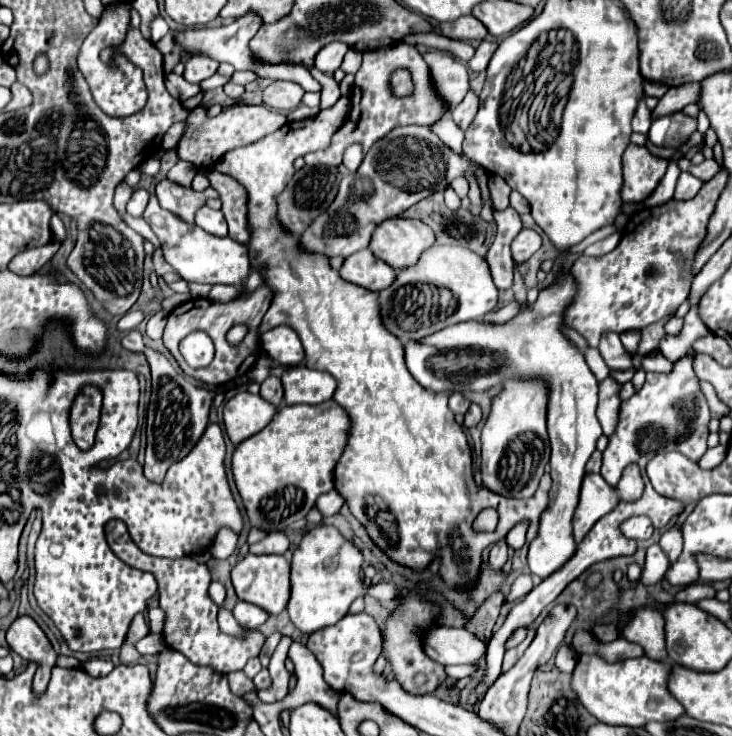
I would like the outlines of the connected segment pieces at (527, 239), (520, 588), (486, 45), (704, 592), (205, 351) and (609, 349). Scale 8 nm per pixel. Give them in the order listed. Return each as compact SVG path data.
M521 229L521 233L511 243L511 251L513 251L515 263L527 261L539 247L541 247L539 233L533 231L533 229Z
M520 575L511 586L509 595L505 598L505 603L511 603L516 598L522 598L533 589L533 582L529 575Z
M483 40L476 49L473 59L469 61L469 69L473 69L473 71L485 71L491 59L491 55L495 53L497 47L497 42Z
M691 583L691 585L687 585L687 587L683 587L683 589L677 591L675 601L693 603L693 601L699 601L699 599L705 599L705 597L713 597L713 595L715 595L715 589L713 589L713 587Z
M193 331L191 335L183 338L179 349L188 365L195 369L207 367L213 359L213 343L201 331Z
M607 333L601 337L601 343L599 343L599 351L601 351L601 357L605 359L607 367L611 371L627 371L627 369L633 369L633 357L631 353L627 353L627 349L623 347L619 335L615 333Z

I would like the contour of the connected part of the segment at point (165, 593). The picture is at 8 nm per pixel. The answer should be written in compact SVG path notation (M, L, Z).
M113 519L105 525L105 537L107 537L109 547L115 549L115 555L121 561L127 561L131 567L137 567L137 569L143 569L143 571L149 571L155 575L155 579L159 583L159 605L167 613L163 637L171 649L183 653L191 663L203 665L203 667L215 667L223 675L243 669L243 665L251 657L259 655L259 651L265 643L263 633L247 631L247 635L243 635L243 637L233 637L233 635L221 633L221 629L217 625L217 605L209 599L209 593L207 593L211 575L209 575L209 569L205 563L199 563L191 557L165 559L165 557L147 555L133 543L133 539L127 533L127 527L117 519Z

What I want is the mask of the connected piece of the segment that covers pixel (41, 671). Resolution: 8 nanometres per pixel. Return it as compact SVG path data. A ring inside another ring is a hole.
M21 615L7 629L7 643L11 651L21 655L23 659L39 663L32 688L35 694L41 695L43 689L47 689L47 683L51 679L51 667L55 665L57 659L57 653L51 647L47 635L29 615Z

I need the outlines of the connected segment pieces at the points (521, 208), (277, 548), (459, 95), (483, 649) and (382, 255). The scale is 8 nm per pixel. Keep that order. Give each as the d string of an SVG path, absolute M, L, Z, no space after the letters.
M512 191L509 197L510 206L520 215L530 212L530 206L527 200L517 191Z
M277 531L277 533L269 533L263 541L251 545L249 553L253 553L253 555L279 553L279 555L283 555L287 549L289 549L289 537L285 533L281 533L281 531Z
M427 51L423 59L431 69L439 95L443 95L447 105L453 109L463 101L465 93L470 89L467 67L443 51Z
M433 625L425 633L425 653L441 665L477 663L487 655L487 643L467 629Z
M387 219L381 223L371 239L369 249L395 271L411 267L419 255L435 243L435 233L419 219Z

